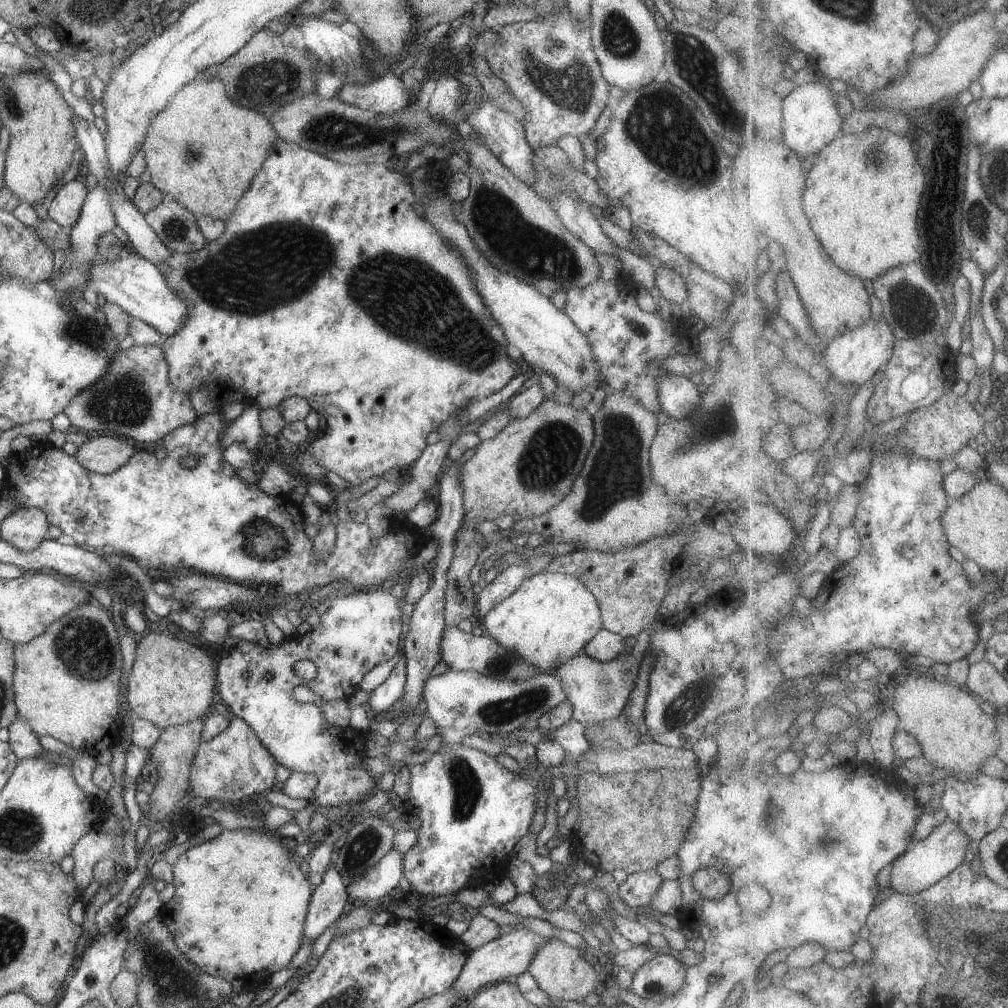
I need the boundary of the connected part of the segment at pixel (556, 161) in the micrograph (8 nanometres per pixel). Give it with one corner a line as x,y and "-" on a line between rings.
556,144
550,147
535,148
533,163
537,172
537,181
532,188
544,198
551,198
556,193
570,191
581,201
606,209
609,204
606,193
598,183
588,177
584,170
576,171
566,153

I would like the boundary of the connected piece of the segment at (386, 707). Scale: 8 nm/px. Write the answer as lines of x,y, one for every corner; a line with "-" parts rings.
400,655
397,664
385,682
370,693
367,702
376,712
390,713
393,704
402,698
406,684
406,665
406,657

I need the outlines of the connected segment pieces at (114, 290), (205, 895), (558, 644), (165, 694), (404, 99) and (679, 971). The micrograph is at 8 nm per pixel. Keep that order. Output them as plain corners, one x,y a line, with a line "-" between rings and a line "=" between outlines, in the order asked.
128,250
119,258
97,257
89,269
89,284
97,293
103,294
108,303
117,304
131,317
155,328
162,336
174,336
186,324
189,317
187,304
171,289
161,270
138,254
128,258
=
244,827
241,829
228,830
223,829
220,835
207,840
198,846
194,846
184,853
180,854
173,864
173,878
175,894
172,898
162,905
158,916
167,926
167,929
174,936
174,942
180,949
180,952
191,962
194,963
198,970
207,972
212,976
224,978
226,982
230,982
233,986
237,986
240,990
260,991
264,984
267,984
269,976
289,966
292,956
300,948
303,939
303,930
305,918
308,912
312,894
312,884
305,871
301,870
299,864
291,857
292,850
286,849
282,843
282,839
277,832
261,830
261,828
=
548,571
524,579
522,584
510,596
500,601
483,620
486,634
542,673
554,673
562,663
578,656
583,652
586,643
603,628
601,610
591,590
570,575
=
146,634
138,648
125,699
132,716
153,722
162,730
204,719
217,699
217,672
208,651
200,650
172,634
=
392,71
367,85
344,83
335,97
367,111
387,114
407,108
410,100
409,89
=
658,954
636,972
630,989
641,999
662,1002
683,987
687,967
674,955

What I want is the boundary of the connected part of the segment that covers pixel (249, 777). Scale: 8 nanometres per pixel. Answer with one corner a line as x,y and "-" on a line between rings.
236,717
212,740
201,741
192,763
191,790
202,798
219,800
224,807
238,808
242,802
255,798
264,790
278,787
274,771
276,765
275,758
266,750
250,725

